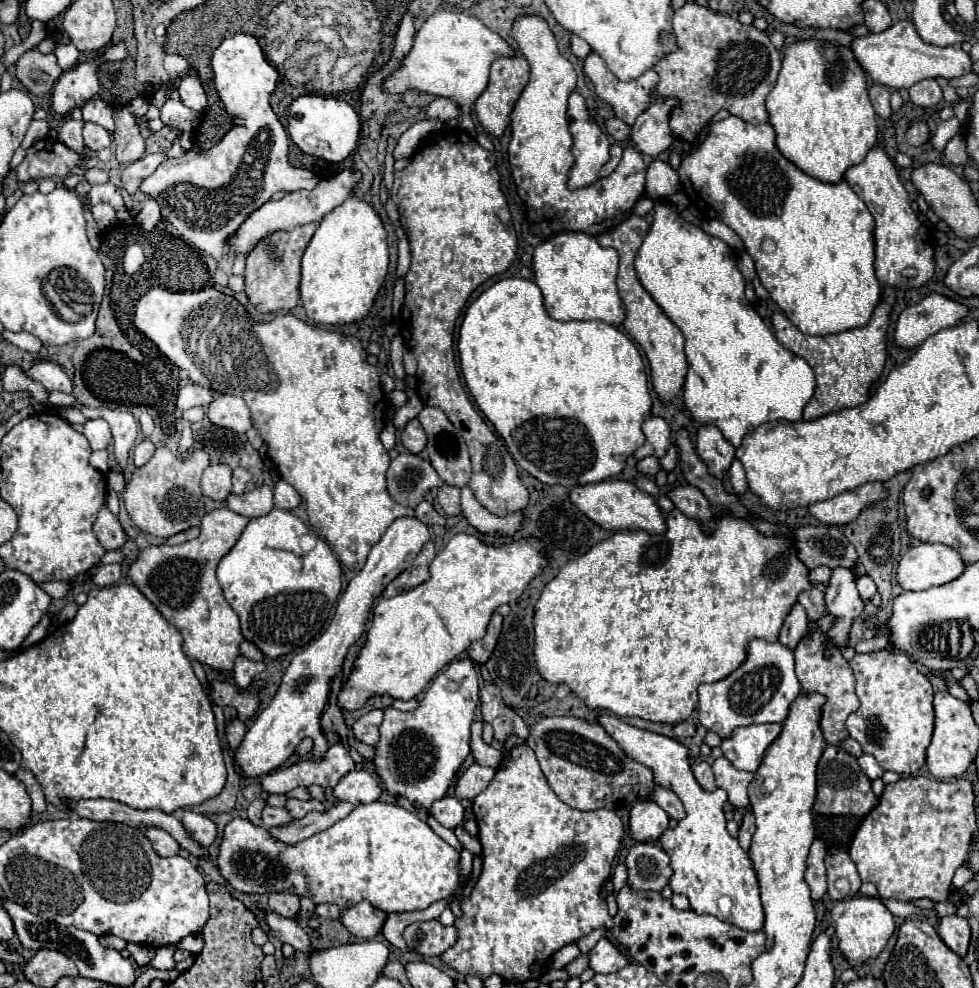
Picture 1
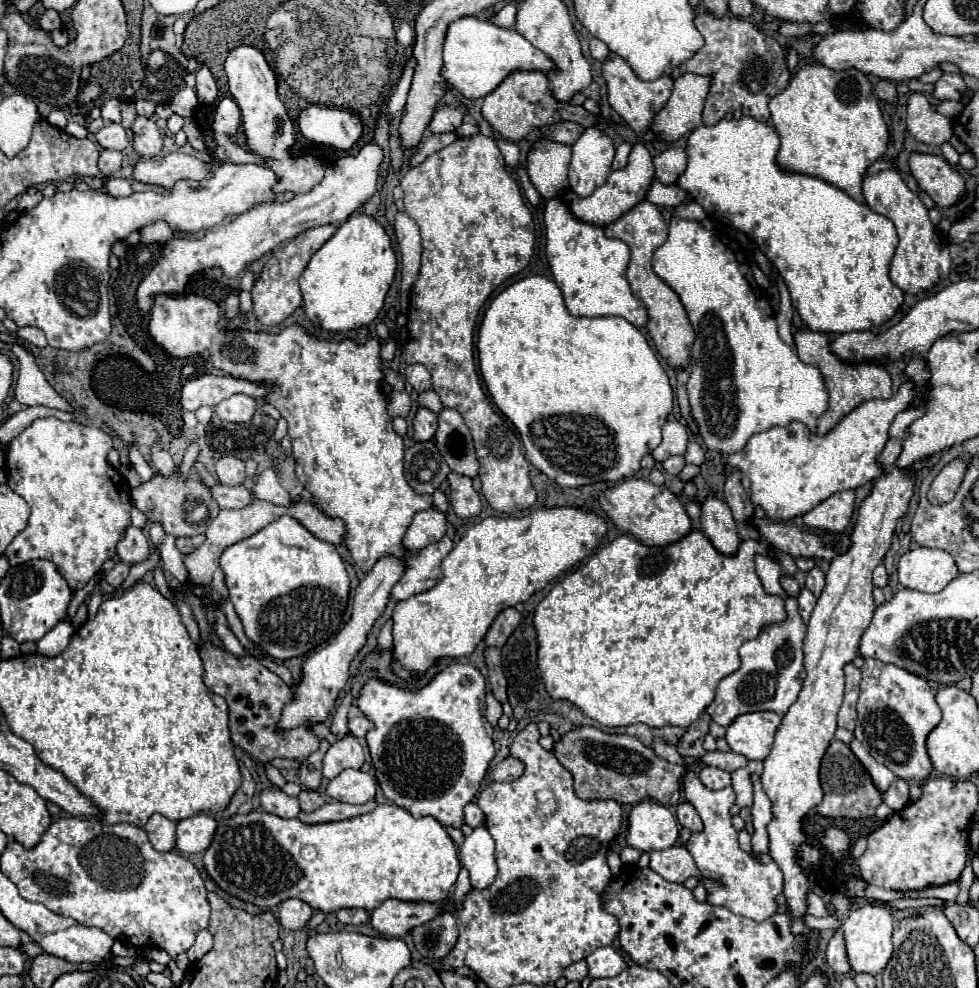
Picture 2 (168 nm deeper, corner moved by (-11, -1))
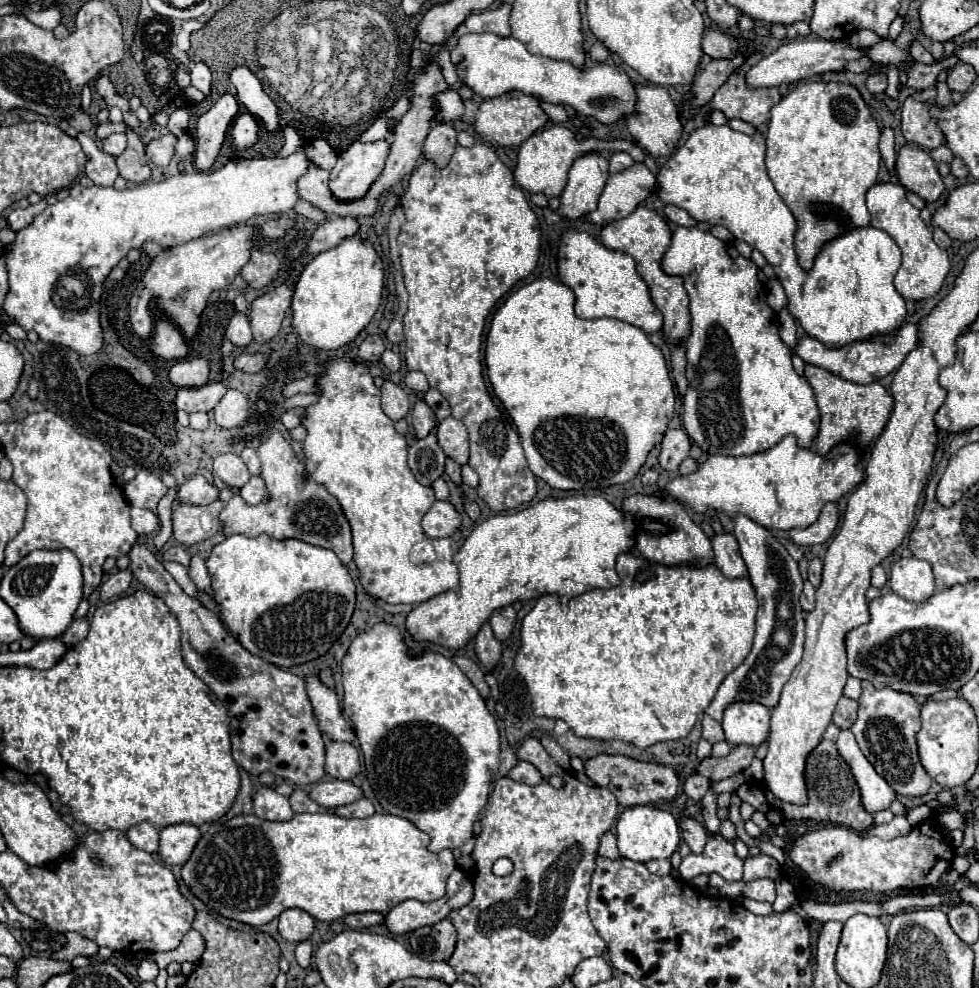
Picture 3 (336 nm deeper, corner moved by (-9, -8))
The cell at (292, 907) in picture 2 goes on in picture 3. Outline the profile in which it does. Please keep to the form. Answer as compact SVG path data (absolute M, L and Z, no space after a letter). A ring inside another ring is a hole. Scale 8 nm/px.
M286 909L280 915L278 931L280 931L282 939L286 939L290 943L300 943L312 935L314 919L302 909Z

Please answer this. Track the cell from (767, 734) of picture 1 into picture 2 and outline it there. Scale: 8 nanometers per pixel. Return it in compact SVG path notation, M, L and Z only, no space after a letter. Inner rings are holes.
M768 710L740 714L726 728L726 742L734 752L744 754L748 760L764 760L772 748L780 718L780 714Z

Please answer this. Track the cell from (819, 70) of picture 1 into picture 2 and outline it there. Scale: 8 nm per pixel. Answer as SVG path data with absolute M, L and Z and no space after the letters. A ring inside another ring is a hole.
M808 64L800 68L788 88L780 94L776 94L770 100L770 112L772 112L772 124L780 136L780 150L776 156L776 162L786 172L796 174L808 174L814 178L820 178L846 194L850 194L856 202L864 204L862 196L862 180L868 170L884 152L888 146L888 126L882 118L880 106L874 98L872 84L860 70L830 70L820 64Z

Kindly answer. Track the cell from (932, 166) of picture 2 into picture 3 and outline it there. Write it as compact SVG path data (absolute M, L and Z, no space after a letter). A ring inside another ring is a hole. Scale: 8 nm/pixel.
M904 145L896 159L900 183L928 203L934 203L944 193L944 183L934 159L920 147Z

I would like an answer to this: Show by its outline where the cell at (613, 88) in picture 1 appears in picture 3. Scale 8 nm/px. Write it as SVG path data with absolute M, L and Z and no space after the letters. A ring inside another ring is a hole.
M634 83L634 91L636 91L636 105L634 105L634 113L626 115L626 127L630 131L630 135L654 157L664 157L664 155L672 155L676 151L676 143L680 139L680 119L678 119L678 109L674 105L674 101L670 99L670 93L666 87L656 87L656 85L642 85L642 83Z

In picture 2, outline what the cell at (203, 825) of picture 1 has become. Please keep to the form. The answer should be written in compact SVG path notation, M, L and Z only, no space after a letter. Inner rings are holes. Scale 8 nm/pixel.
M196 814L184 818L176 824L176 850L182 854L204 852L208 842L212 842L212 834L216 830L216 820L208 814Z

